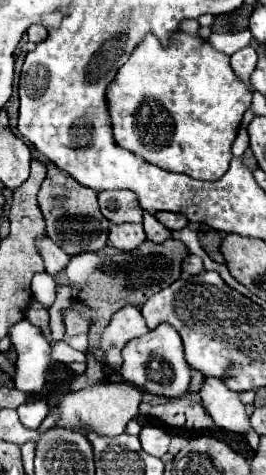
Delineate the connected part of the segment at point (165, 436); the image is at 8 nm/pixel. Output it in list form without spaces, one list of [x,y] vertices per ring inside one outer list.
[[[147,425],[147,427],[141,429],[139,439],[141,439],[141,447],[143,447],[143,451],[147,451],[149,455],[163,457],[163,455],[169,451],[171,435],[169,435],[165,429],[159,429],[159,427],[151,427],[151,425]]]

